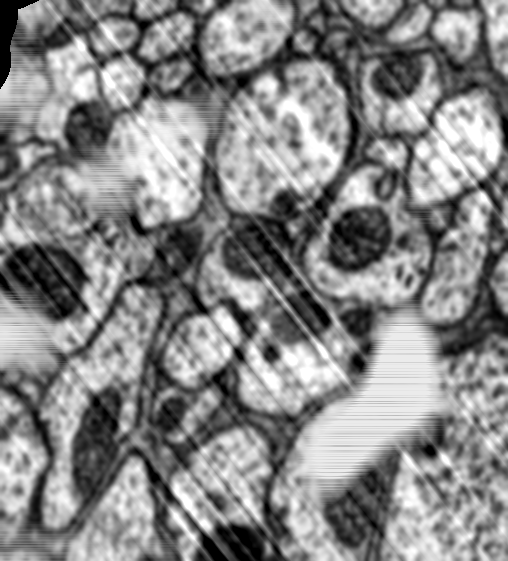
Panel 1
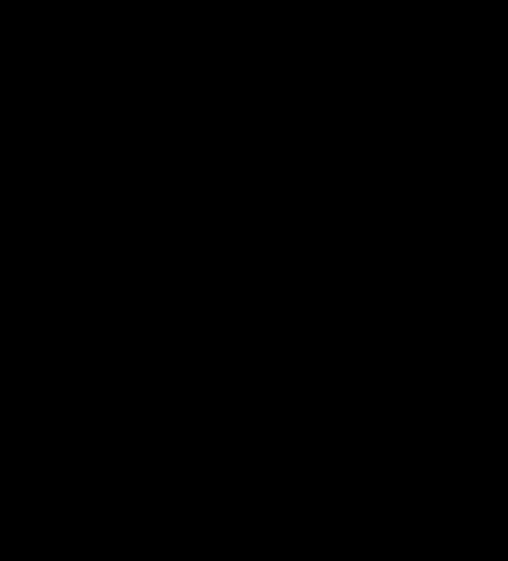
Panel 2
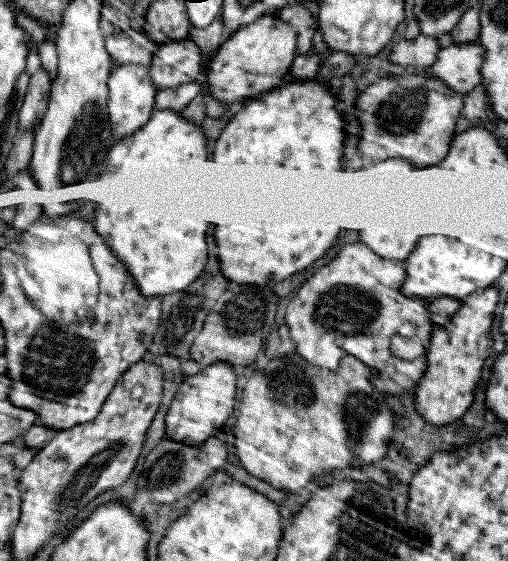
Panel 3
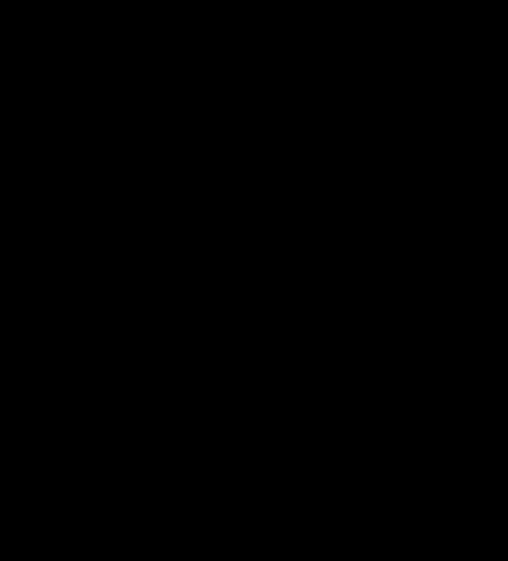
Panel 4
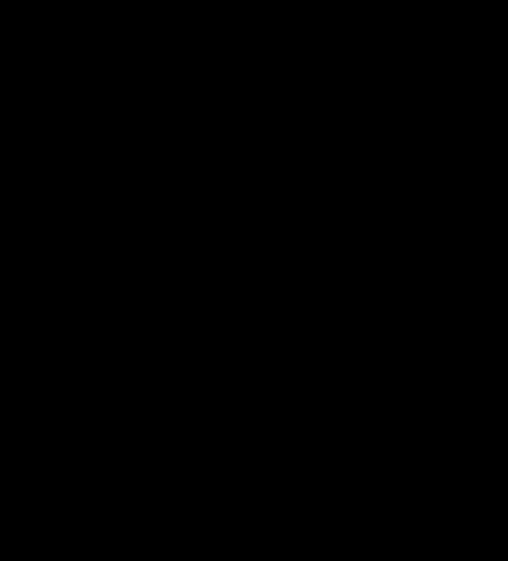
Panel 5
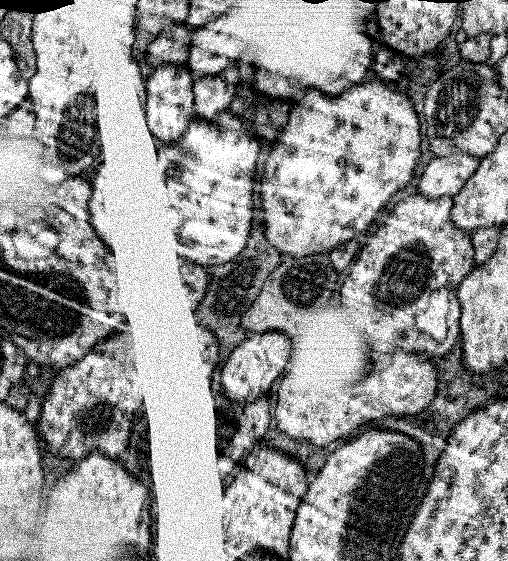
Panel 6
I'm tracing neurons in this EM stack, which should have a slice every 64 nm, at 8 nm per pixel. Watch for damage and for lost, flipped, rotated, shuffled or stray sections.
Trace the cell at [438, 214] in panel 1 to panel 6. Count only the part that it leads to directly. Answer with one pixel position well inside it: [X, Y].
[485, 242]

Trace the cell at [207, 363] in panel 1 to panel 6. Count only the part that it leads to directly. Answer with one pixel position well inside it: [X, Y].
[254, 365]

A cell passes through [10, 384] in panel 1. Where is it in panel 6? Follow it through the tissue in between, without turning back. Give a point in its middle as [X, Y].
[19, 397]

